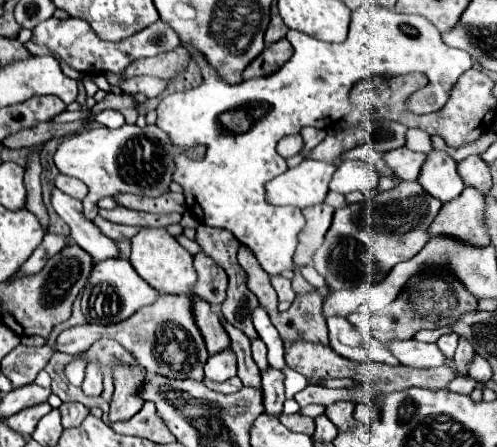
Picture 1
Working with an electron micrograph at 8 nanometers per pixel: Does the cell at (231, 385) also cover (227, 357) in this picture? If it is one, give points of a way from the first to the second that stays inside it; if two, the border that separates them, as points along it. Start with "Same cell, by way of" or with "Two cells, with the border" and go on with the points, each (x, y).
Two cells, with the border (204, 377), (207, 377), (208, 379), (211, 379), (212, 381), (218, 383), (223, 383), (227, 380), (230, 380), (231, 378), (234, 378), (237, 375)

